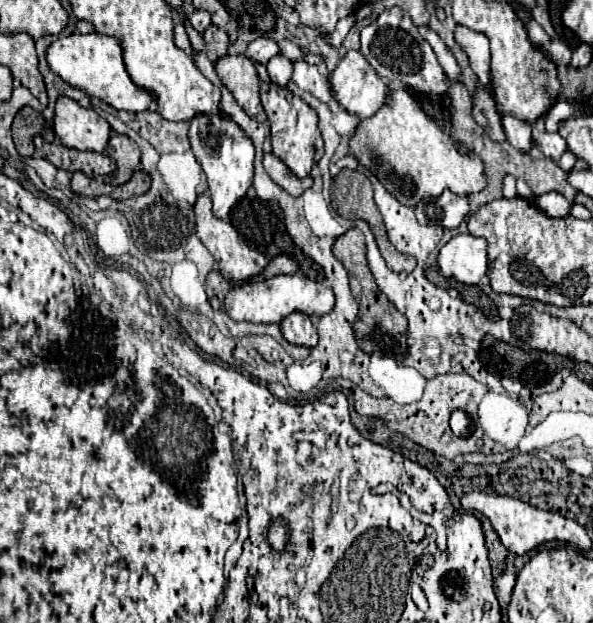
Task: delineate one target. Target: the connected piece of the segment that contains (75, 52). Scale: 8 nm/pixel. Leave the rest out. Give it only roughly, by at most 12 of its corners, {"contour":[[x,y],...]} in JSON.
{"contour":[[70,34],[48,48],[66,84],[116,110],[144,112],[114,36]]}

